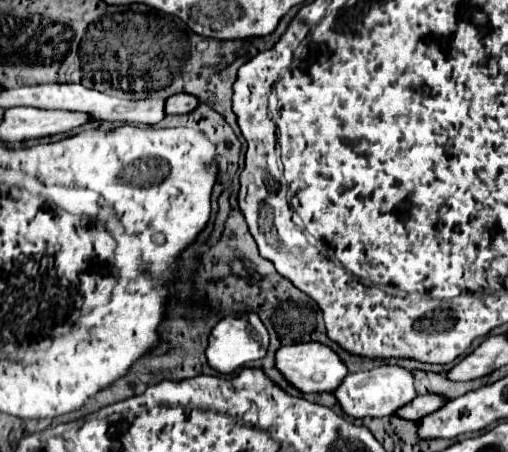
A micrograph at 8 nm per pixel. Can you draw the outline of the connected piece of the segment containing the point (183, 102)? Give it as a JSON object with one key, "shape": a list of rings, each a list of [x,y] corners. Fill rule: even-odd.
{"shape":[[[178,93],[166,101],[164,111],[166,111],[166,115],[184,115],[184,113],[190,113],[192,109],[196,109],[196,105],[198,105],[198,99],[194,95]]]}

